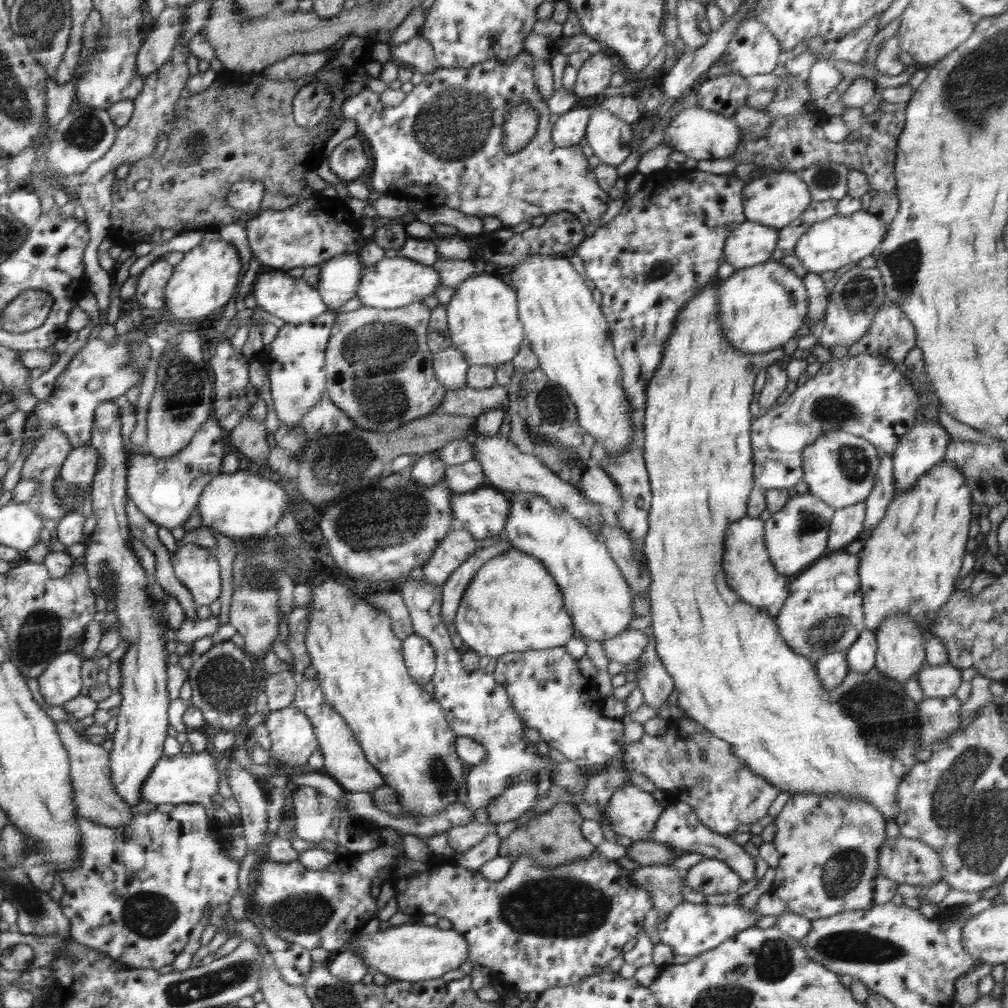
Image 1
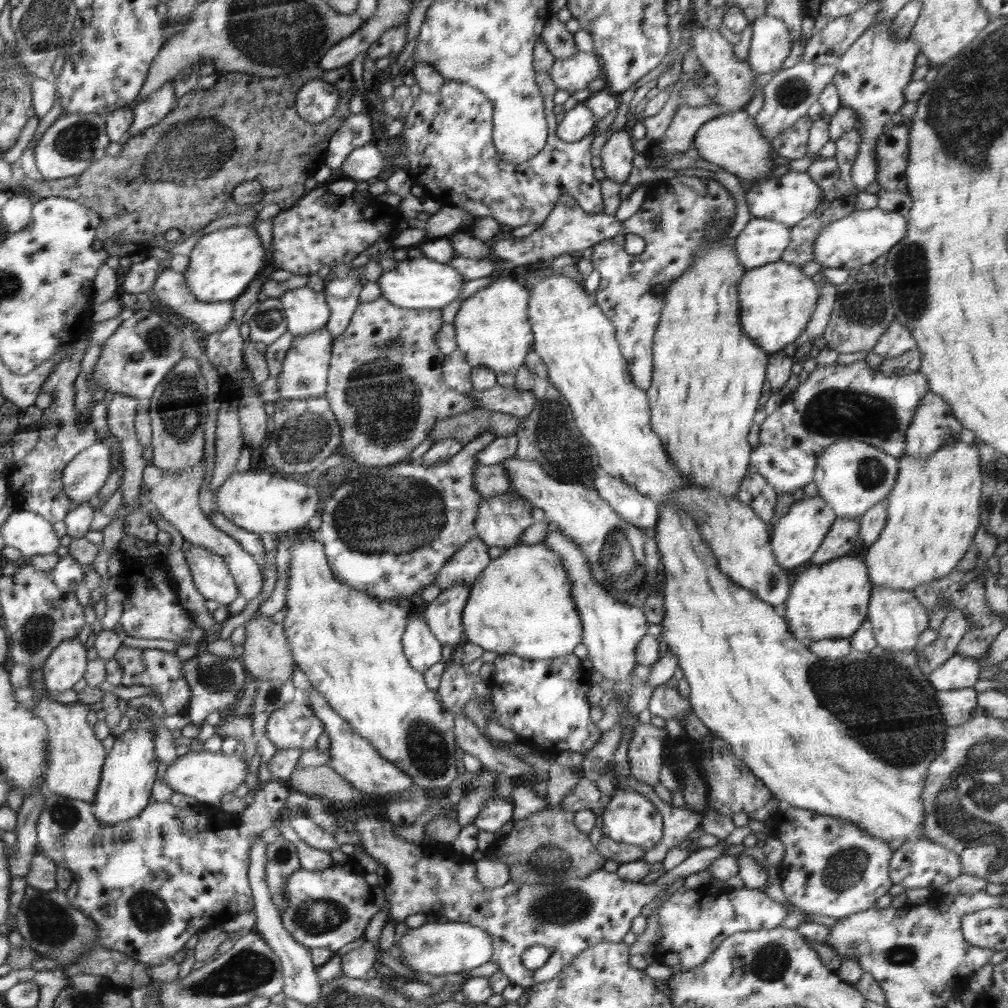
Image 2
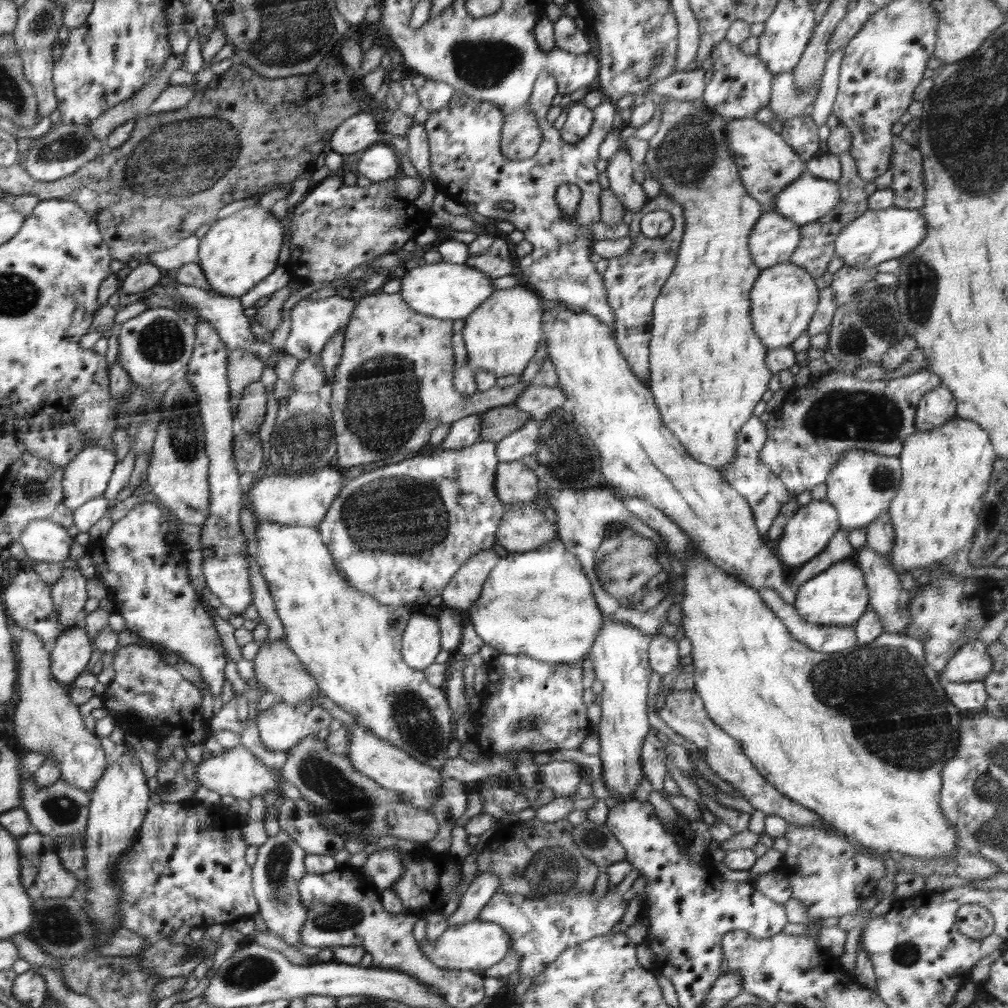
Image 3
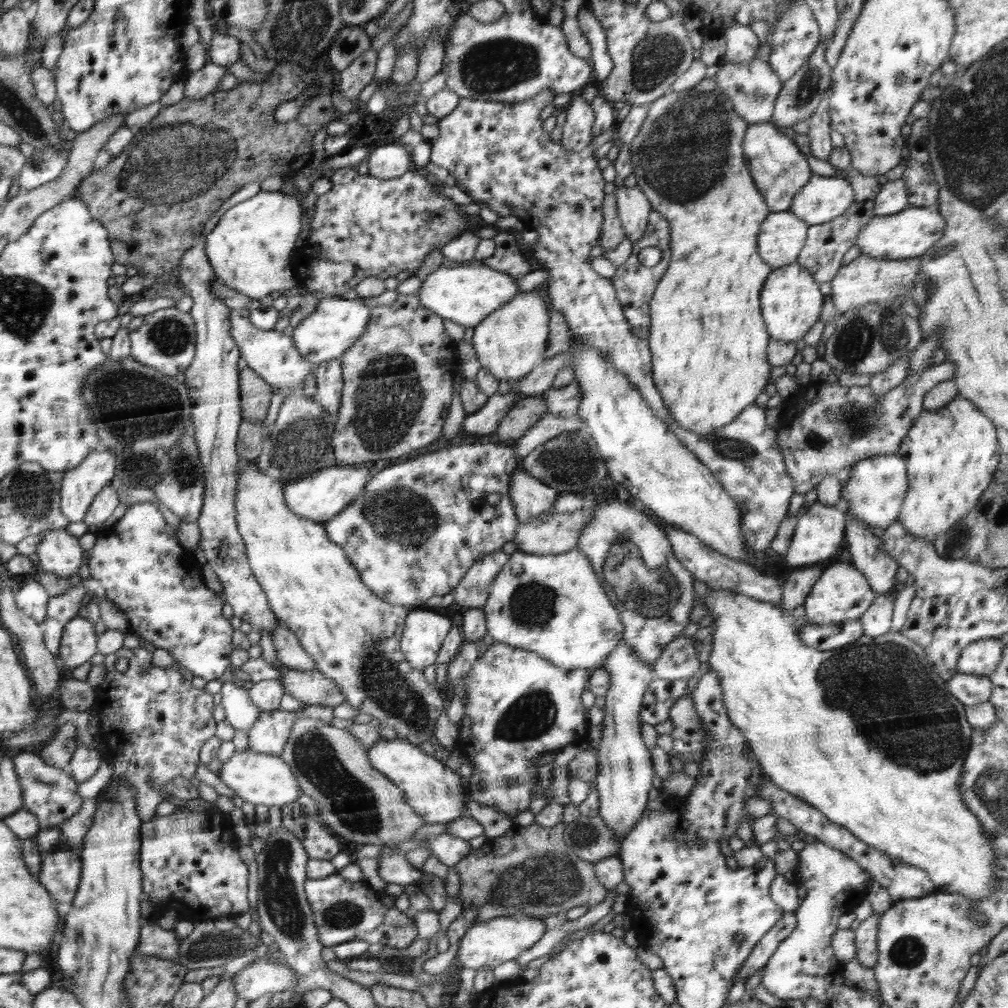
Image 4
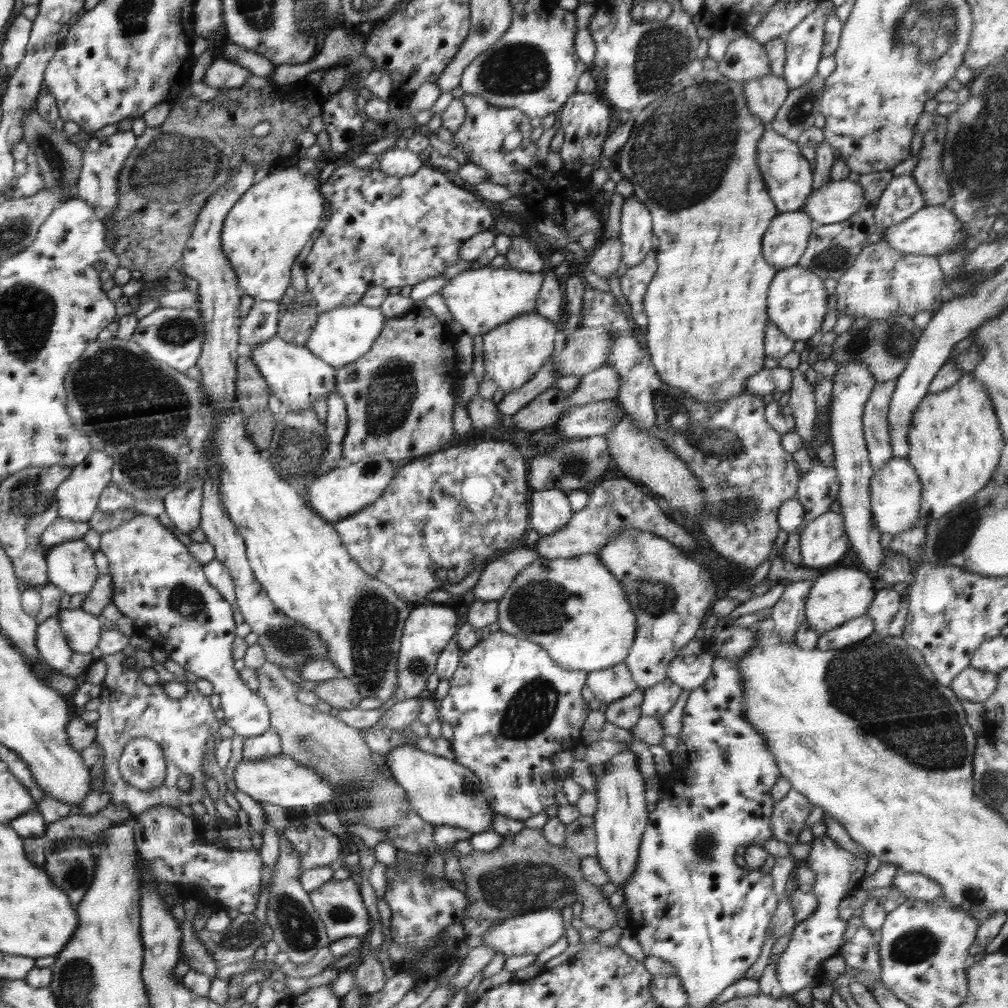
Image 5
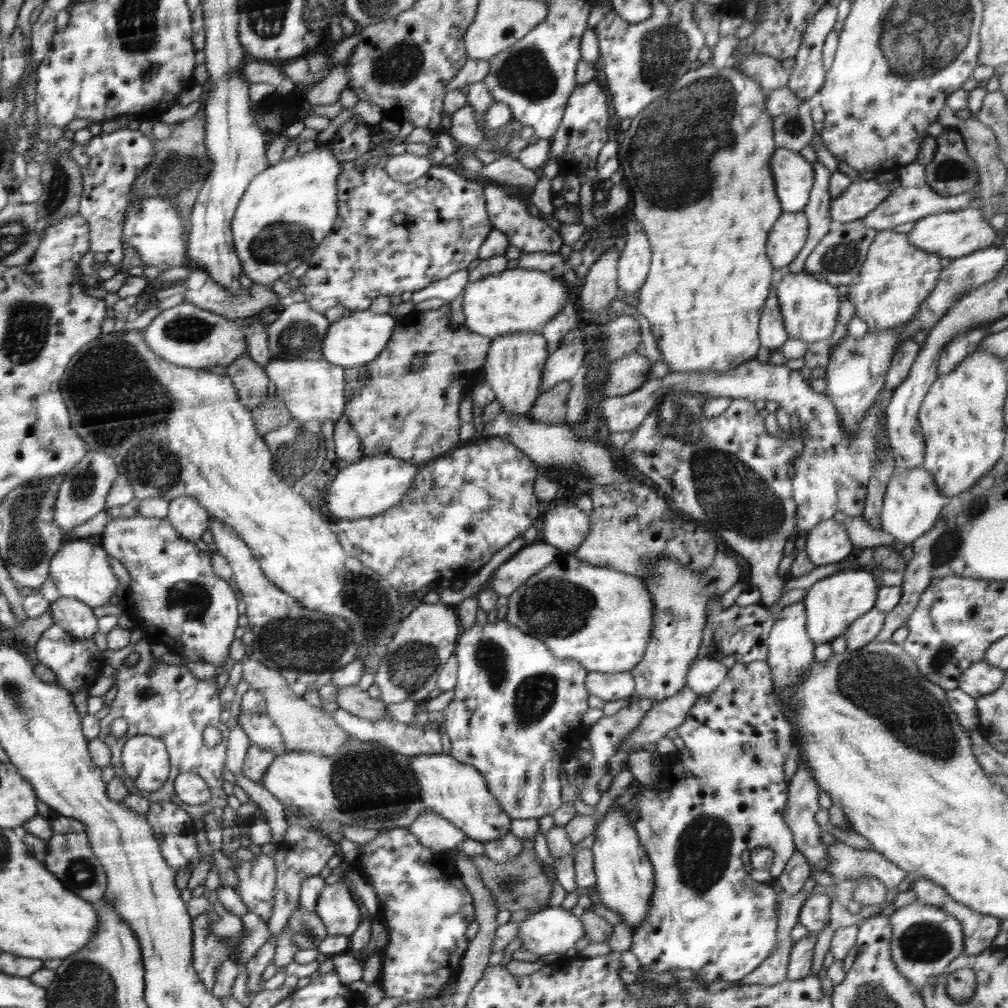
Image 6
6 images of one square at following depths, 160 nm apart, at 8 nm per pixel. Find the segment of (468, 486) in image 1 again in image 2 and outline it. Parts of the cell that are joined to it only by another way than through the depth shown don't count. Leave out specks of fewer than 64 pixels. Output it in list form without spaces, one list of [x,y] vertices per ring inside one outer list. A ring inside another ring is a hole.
[[[478,463],[473,470],[473,485],[484,497],[502,496],[512,493],[511,482],[502,463],[483,465]]]

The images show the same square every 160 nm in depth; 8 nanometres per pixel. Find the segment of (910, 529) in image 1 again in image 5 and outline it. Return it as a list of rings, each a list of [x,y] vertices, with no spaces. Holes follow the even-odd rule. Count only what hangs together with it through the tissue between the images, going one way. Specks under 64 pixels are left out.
[[[971,371],[963,373],[956,384],[936,394],[928,393],[919,403],[911,420],[908,440],[910,452],[907,461],[917,472],[922,489],[919,523],[926,525],[942,519],[962,502],[986,486],[1004,448],[1001,426],[999,425],[992,399],[981,380],[976,380]]]

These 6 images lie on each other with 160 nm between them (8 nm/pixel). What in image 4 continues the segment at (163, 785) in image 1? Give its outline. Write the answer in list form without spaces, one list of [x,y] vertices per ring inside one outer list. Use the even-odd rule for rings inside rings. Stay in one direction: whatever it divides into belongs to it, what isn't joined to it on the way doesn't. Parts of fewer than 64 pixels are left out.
[[[248,748],[235,751],[228,760],[223,762],[223,766],[218,773],[218,779],[236,792],[236,796],[240,796],[242,800],[254,805],[282,807],[304,798],[296,777],[280,755],[257,753]]]

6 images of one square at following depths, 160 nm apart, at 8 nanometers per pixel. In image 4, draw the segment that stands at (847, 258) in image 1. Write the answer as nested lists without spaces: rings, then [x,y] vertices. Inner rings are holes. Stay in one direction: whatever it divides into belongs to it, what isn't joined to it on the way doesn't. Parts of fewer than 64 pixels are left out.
[[[936,205],[908,207],[898,214],[874,215],[872,220],[861,231],[858,231],[855,246],[860,248],[862,255],[865,254],[870,258],[898,260],[919,257],[942,238],[945,228],[945,220]]]

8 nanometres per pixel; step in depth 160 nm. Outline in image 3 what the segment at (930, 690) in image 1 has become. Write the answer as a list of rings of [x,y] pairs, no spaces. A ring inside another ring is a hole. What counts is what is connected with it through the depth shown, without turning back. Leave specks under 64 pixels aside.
[[[976,639],[961,646],[950,658],[940,674],[945,682],[981,681],[993,667],[993,660],[987,651],[987,645]]]

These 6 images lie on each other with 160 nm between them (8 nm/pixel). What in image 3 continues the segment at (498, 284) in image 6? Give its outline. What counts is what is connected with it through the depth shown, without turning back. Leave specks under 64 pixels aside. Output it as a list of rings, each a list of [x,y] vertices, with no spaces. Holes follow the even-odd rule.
[[[438,261],[436,264],[418,265],[409,271],[400,269],[402,300],[412,310],[439,319],[464,320],[476,307],[482,306],[494,294],[492,280],[485,272],[465,263]]]

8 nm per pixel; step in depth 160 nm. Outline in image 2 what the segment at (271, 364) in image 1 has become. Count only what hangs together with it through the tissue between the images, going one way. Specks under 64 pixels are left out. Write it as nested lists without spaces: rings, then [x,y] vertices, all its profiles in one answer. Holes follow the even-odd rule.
[[[322,327],[310,335],[294,337],[282,369],[276,378],[281,399],[296,400],[309,397],[322,397],[327,387],[329,362],[331,359],[331,346],[333,338],[326,327]]]

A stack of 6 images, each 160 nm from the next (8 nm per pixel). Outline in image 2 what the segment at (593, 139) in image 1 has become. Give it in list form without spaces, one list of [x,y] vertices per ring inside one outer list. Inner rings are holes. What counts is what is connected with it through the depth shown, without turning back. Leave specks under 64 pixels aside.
[[[630,125],[623,129],[614,131],[604,144],[600,158],[605,175],[620,186],[628,178],[633,168],[634,150],[632,150],[634,139],[630,133]]]

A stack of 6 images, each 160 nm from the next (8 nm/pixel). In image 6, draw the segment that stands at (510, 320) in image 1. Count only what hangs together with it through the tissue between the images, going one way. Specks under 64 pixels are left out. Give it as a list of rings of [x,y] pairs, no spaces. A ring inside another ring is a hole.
[[[517,332],[491,339],[481,370],[485,372],[485,382],[495,392],[495,399],[502,404],[502,413],[529,417],[530,409],[542,393],[541,378],[548,356],[547,340],[541,333]]]

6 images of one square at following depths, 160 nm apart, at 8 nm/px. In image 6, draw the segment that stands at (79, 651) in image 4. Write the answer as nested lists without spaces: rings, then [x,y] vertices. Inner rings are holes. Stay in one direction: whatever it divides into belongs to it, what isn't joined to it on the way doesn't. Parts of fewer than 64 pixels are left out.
[[[62,596],[52,603],[50,612],[53,624],[60,626],[78,643],[86,643],[94,639],[98,632],[98,619],[92,607],[81,600],[70,596]]]

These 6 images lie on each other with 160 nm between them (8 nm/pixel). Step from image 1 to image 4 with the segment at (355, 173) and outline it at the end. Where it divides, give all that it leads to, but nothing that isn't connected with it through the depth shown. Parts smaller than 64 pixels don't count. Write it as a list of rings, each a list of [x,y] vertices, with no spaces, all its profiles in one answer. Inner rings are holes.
[[[398,142],[372,149],[368,155],[368,175],[379,179],[402,176],[413,166],[410,149]]]

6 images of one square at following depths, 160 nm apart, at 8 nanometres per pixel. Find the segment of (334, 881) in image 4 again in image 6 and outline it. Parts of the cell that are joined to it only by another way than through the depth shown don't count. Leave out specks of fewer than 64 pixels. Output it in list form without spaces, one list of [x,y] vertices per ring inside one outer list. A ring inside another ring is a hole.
[[[345,879],[322,889],[315,913],[322,919],[327,936],[351,936],[358,928],[362,914],[355,899],[353,889]]]

